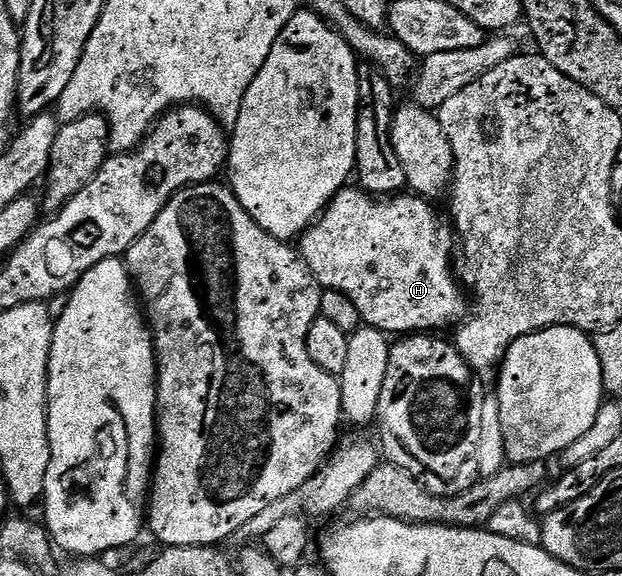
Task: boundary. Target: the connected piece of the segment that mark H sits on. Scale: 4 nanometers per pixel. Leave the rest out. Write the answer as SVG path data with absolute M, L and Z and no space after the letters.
M345 188L333 196L327 210L300 235L298 253L325 291L341 294L360 313L364 326L372 326L387 336L440 332L443 326L455 327L468 317L470 302L454 273L454 254L452 258L447 240L440 235L436 214L427 205L431 206L412 192L373 196L359 188Z

